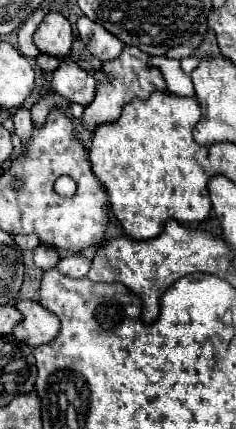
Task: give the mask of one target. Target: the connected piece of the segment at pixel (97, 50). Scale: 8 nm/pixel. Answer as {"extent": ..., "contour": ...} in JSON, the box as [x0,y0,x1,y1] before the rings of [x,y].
{"extent":[77,16,123,62],"contour":[[[83,16],[83,18],[79,18],[77,28],[79,28],[81,42],[85,44],[85,48],[89,50],[89,54],[95,60],[109,62],[121,54],[123,42],[119,38],[113,38],[113,34],[109,34],[101,24]]]}

